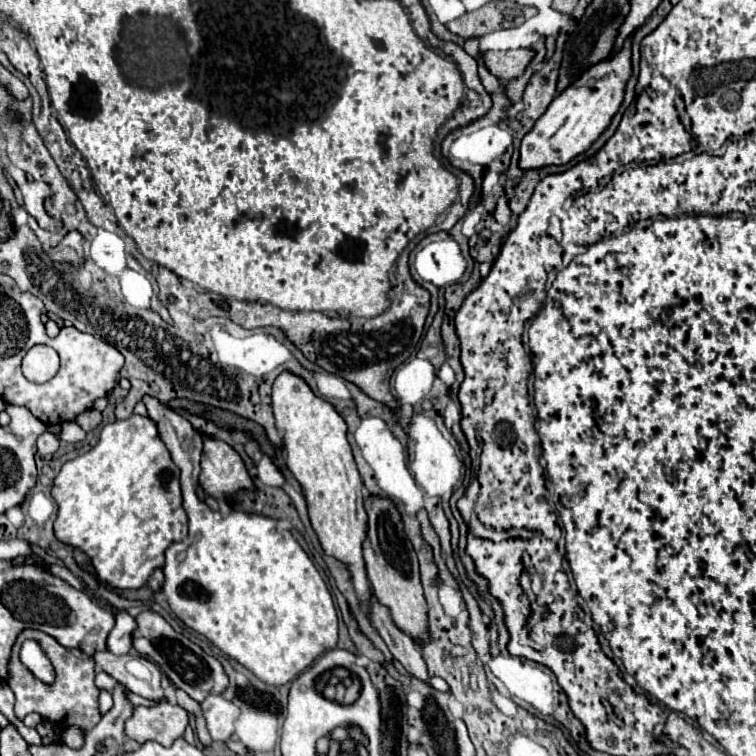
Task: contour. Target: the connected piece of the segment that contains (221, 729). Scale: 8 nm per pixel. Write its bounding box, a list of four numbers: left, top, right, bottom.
[203,695,239,741]

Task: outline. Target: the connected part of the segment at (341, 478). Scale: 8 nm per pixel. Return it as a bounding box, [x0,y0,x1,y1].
[273,371,371,603]

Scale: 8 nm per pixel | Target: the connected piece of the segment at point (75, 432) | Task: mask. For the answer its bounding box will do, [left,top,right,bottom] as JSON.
[59,423,85,443]

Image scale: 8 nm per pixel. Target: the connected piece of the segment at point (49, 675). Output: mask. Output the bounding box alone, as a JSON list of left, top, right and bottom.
[19,639,55,685]

